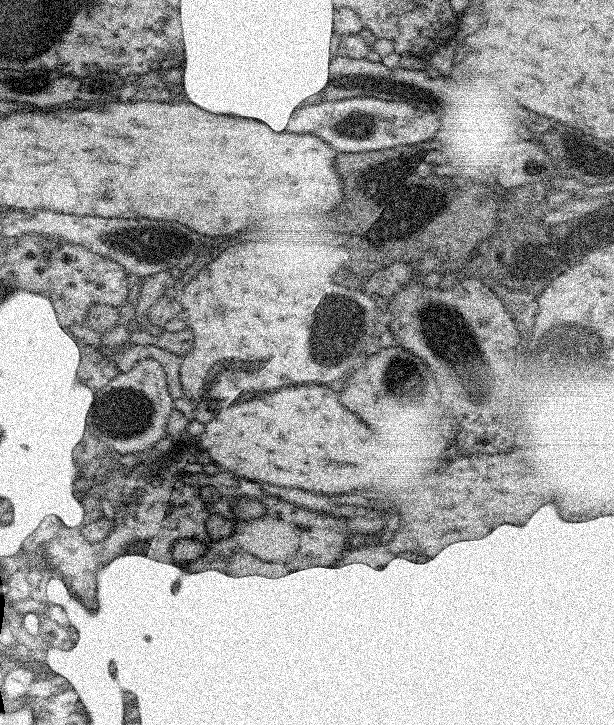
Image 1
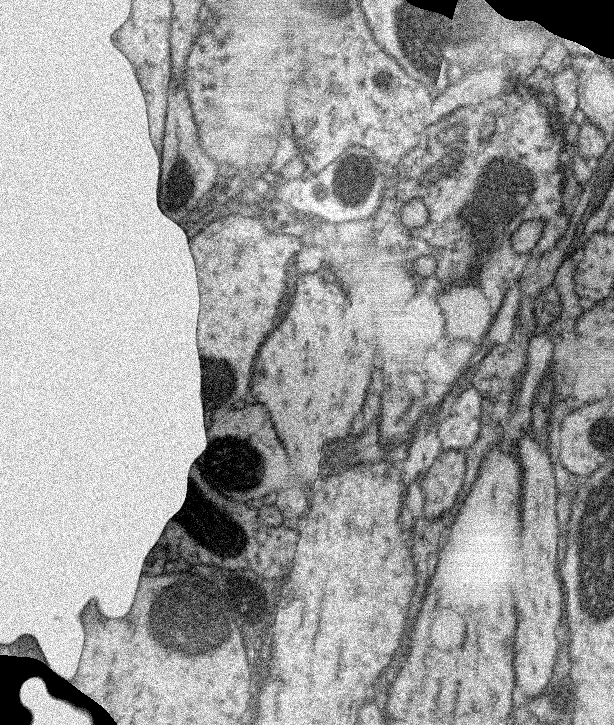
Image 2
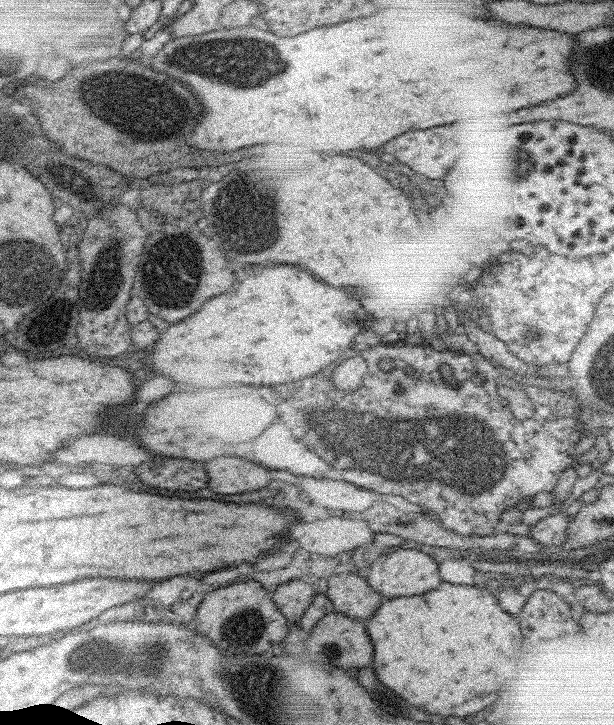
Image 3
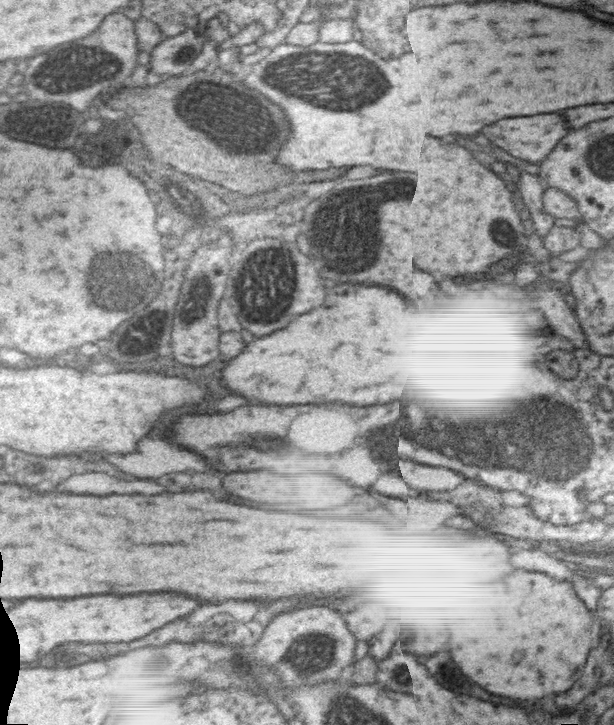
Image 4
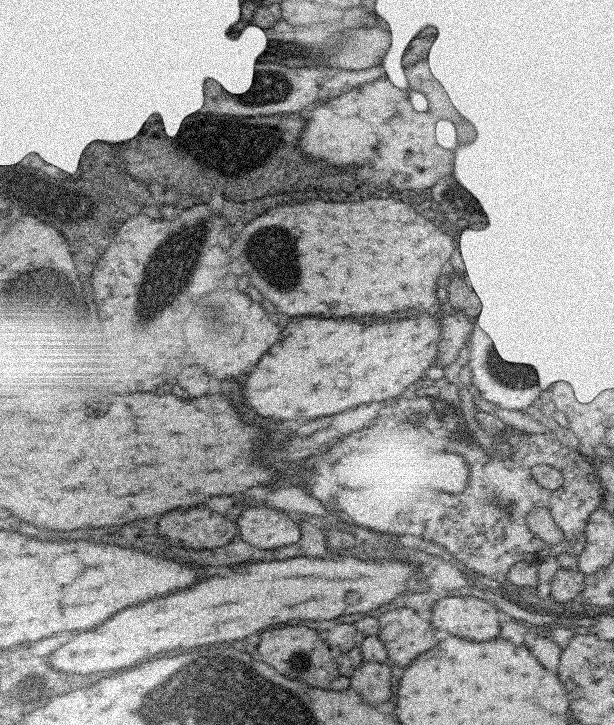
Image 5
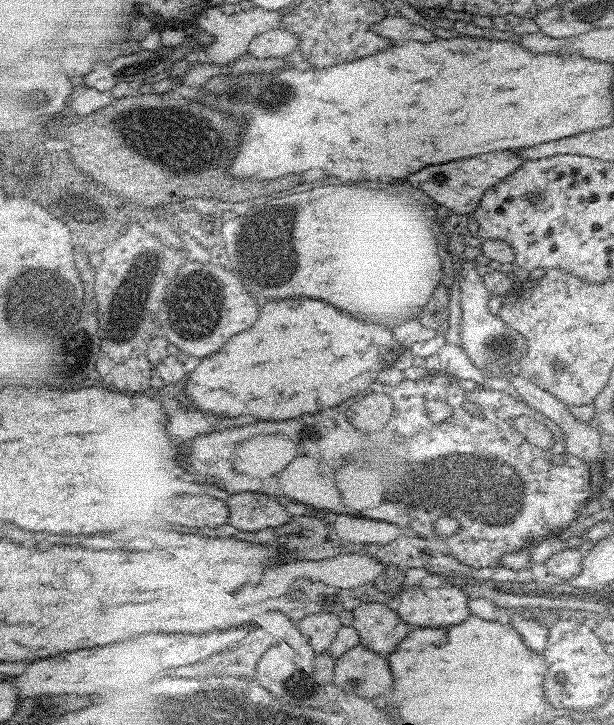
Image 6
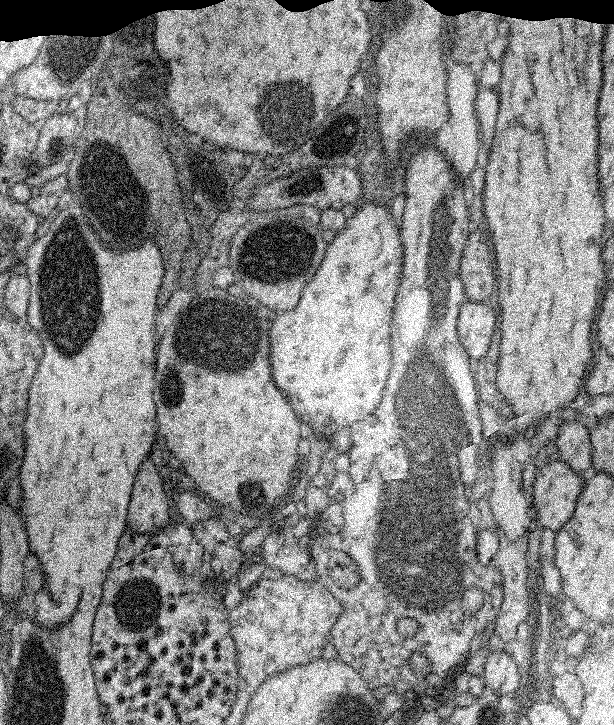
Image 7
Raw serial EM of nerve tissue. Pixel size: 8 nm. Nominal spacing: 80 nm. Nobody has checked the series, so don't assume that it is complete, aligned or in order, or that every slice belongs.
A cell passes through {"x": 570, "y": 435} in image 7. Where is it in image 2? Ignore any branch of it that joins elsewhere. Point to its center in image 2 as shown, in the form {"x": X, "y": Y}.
{"x": 606, "y": 325}

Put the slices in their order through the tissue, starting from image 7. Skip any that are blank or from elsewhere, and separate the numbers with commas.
7, 4, 3, 6, 2, 1, 5

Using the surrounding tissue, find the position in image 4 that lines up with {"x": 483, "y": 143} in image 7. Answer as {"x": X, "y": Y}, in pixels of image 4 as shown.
{"x": 138, "y": 482}

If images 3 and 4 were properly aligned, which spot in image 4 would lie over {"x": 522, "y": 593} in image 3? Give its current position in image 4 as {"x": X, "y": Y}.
{"x": 598, "y": 585}

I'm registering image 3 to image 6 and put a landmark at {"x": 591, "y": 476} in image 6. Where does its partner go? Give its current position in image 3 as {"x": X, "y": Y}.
{"x": 569, "y": 443}

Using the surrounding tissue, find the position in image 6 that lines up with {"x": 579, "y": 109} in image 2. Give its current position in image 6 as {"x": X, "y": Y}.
{"x": 586, "y": 546}

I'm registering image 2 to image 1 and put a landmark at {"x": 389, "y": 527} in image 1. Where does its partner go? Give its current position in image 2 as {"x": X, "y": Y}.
{"x": 391, "y": 435}

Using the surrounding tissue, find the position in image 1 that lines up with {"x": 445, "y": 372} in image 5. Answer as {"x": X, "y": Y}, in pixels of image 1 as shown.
{"x": 196, "y": 419}

